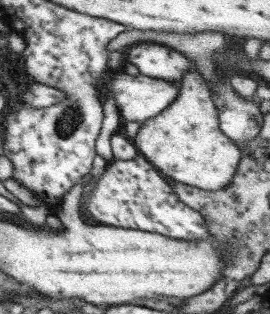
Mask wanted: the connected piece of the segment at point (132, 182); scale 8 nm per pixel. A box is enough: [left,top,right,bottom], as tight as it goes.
[85,153,211,242]

